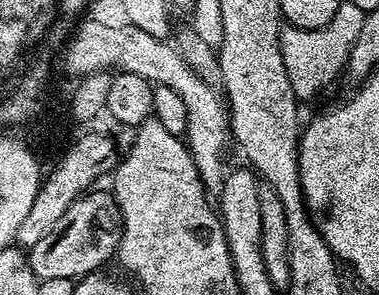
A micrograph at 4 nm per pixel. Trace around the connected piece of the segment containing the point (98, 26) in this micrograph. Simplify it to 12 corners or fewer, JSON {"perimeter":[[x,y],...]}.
{"perimeter":[[83,19],[62,50],[72,79],[115,70],[173,87],[185,144],[221,191],[229,109],[174,44]]}

